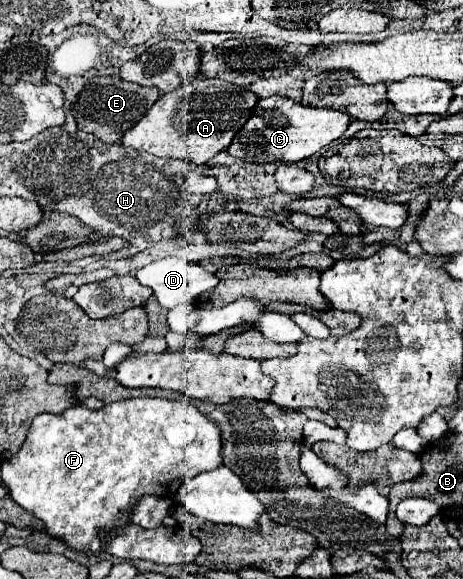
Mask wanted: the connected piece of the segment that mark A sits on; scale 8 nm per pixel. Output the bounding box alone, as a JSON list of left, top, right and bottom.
[121,77,259,165]

